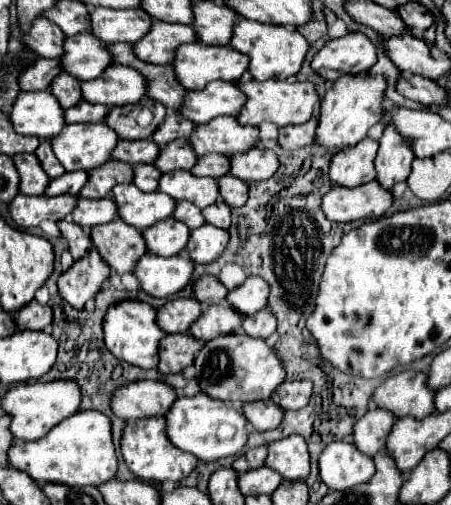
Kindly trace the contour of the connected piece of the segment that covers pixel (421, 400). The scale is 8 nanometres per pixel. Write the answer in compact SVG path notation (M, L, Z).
M403 370L389 376L373 394L379 408L391 410L399 416L423 418L435 412L435 392L427 388L427 374L417 370Z

